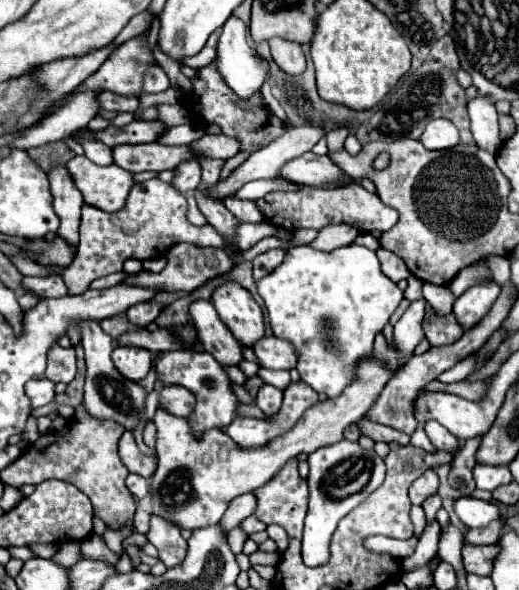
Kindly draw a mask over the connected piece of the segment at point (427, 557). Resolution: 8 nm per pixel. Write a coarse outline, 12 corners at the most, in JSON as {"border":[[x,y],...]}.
{"border":[[440,524],[426,526],[416,552],[402,560],[406,572],[432,560],[438,552]]}

